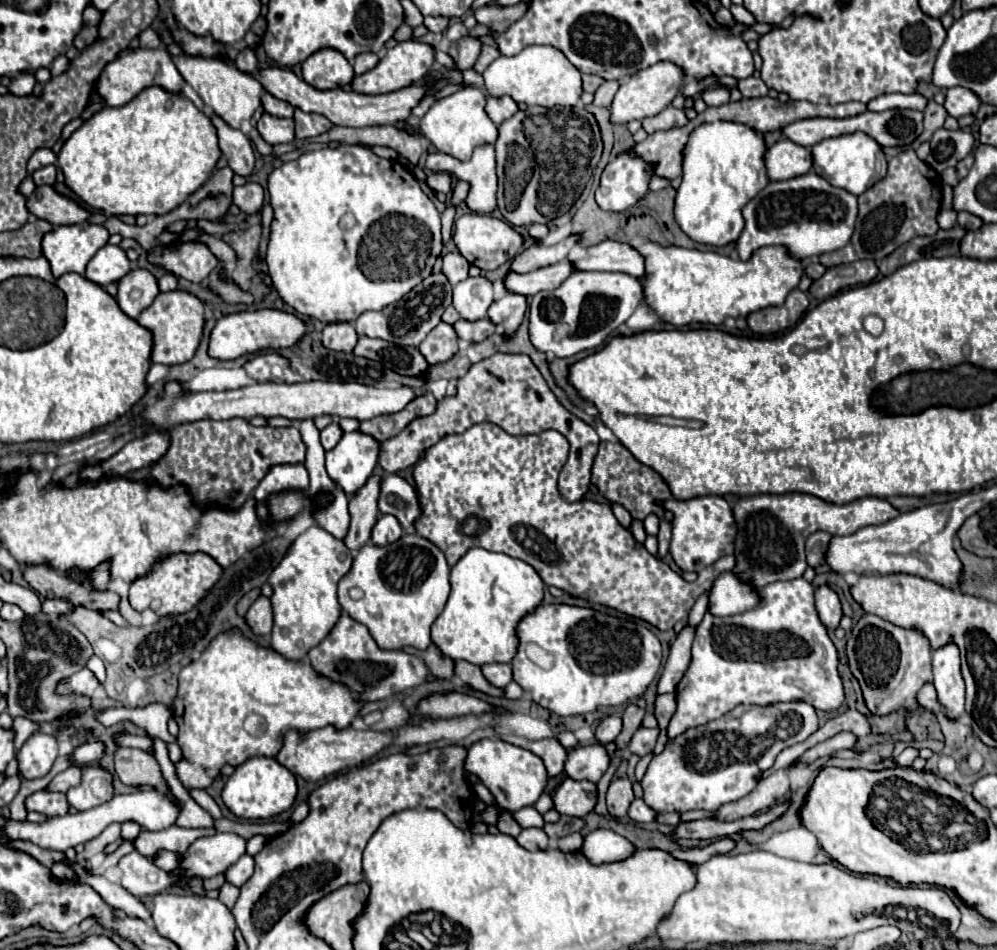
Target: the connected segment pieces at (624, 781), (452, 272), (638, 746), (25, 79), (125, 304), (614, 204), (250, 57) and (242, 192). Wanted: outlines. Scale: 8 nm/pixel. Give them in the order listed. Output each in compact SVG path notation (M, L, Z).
M617 778L611 782L607 790L607 812L613 818L623 818L627 816L629 804L633 802L633 788L629 778Z
M449 252L443 256L443 274L453 286L465 280L467 272L469 272L469 262L459 252Z
M641 726L641 728L633 734L633 738L631 738L631 742L629 742L629 750L631 750L631 754L645 756L647 752L651 752L653 746L655 746L657 736L659 736L659 728L649 730L649 728L643 728L643 726Z
M21 74L21 76L11 80L9 92L15 96L29 96L33 92L33 86L35 86L35 76L33 74Z
M133 268L133 272L129 272L119 282L117 304L129 318L135 320L141 314L141 310L145 310L155 300L157 294L159 294L159 288L157 288L155 276L147 270Z
M627 150L609 160L595 190L595 200L603 210L623 212L643 200L653 178L653 164Z
M247 46L241 48L241 52L237 54L235 58L235 68L239 72L245 72L245 74L253 74L255 68L257 68L257 58L255 58L255 52L249 50Z
M255 182L235 186L233 188L233 204L245 214L255 214L263 206L263 188Z

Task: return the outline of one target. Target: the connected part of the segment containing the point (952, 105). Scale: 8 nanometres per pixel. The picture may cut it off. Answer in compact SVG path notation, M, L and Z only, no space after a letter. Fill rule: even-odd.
M955 86L955 88L947 90L945 110L953 118L959 118L959 116L965 116L965 114L975 114L979 110L979 106L981 106L979 96L975 96L975 92L971 92L969 88Z

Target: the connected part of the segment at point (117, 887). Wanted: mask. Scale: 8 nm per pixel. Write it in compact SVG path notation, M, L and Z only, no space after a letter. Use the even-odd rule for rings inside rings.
M71 864L71 866L77 870L81 882L87 882L91 888L95 888L109 906L117 908L119 912L123 912L131 918L143 918L143 920L151 918L151 912L133 894L129 894L121 884L113 884L113 882L105 880L103 876L91 876L79 864Z

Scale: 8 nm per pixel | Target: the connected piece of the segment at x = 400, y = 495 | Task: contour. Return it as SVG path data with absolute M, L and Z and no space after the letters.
M387 474L381 478L379 510L395 516L405 530L411 530L413 522L421 516L415 488L397 474Z

